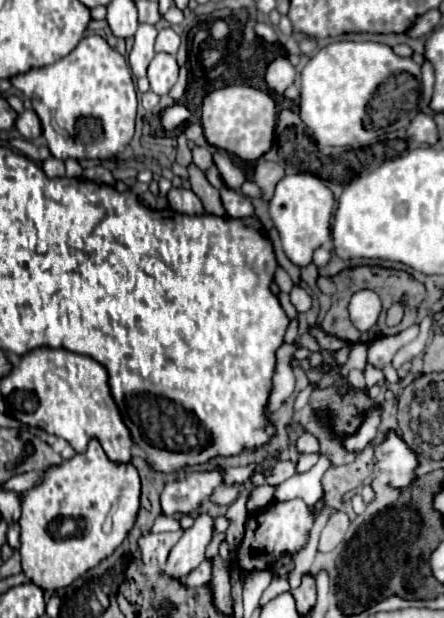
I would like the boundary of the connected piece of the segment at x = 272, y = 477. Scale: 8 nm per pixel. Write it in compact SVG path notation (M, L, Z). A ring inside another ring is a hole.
M278 462L272 470L268 470L268 474L254 474L252 476L252 484L260 486L260 484L282 484L284 480L288 480L290 476L296 474L296 464L294 462Z

